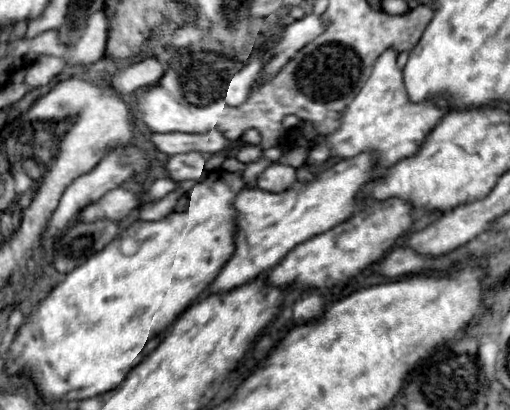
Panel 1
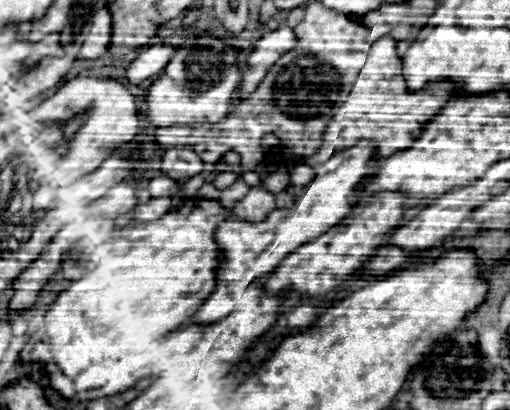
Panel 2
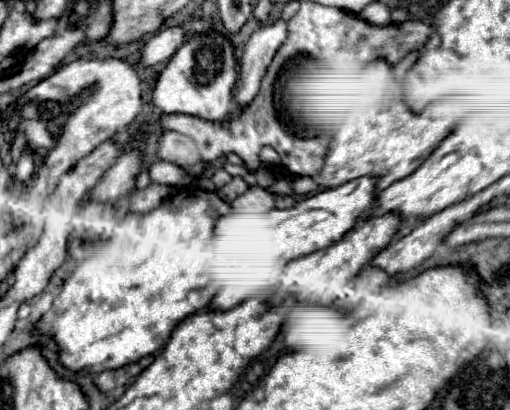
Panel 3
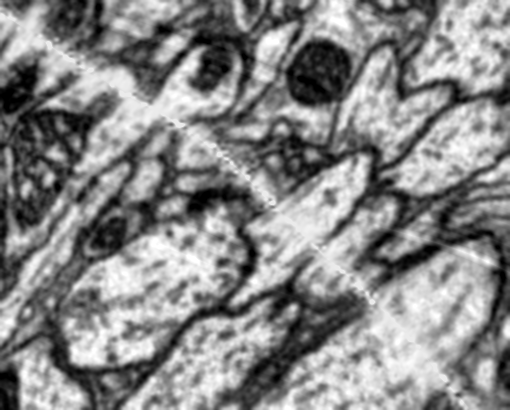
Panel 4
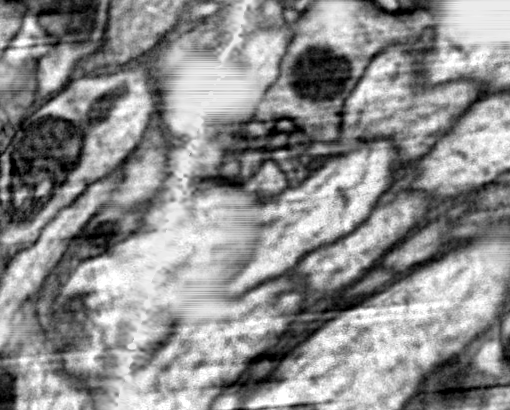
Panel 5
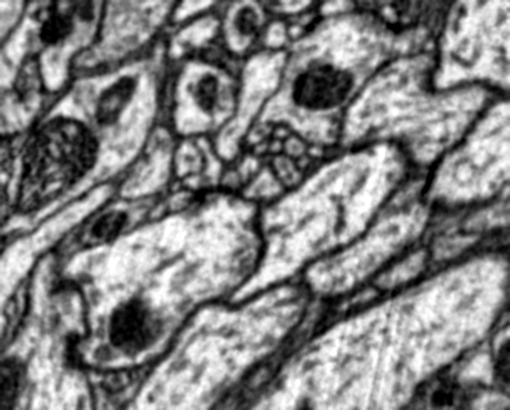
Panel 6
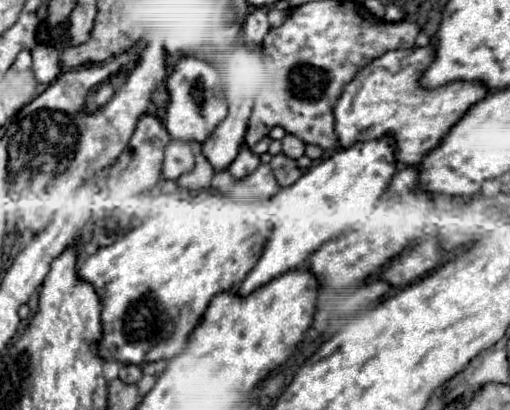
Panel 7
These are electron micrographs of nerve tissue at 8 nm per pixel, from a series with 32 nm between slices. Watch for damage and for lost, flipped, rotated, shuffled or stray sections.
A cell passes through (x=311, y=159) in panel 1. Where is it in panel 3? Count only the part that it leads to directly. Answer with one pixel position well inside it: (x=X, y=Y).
(x=303, y=184)

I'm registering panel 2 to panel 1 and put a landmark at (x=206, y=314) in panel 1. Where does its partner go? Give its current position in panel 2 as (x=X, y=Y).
(x=186, y=345)

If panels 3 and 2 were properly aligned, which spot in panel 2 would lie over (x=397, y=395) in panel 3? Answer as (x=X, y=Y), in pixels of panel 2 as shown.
(x=382, y=375)

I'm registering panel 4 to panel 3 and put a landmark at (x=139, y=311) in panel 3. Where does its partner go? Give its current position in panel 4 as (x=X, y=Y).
(x=145, y=314)

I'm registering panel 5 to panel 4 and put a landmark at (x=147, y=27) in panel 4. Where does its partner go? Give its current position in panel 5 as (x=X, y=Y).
(x=149, y=37)

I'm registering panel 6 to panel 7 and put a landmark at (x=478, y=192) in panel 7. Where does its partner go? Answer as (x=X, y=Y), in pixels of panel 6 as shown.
(x=494, y=196)

